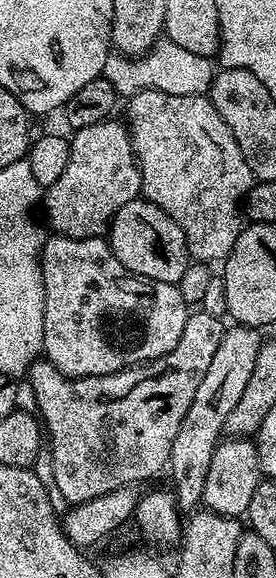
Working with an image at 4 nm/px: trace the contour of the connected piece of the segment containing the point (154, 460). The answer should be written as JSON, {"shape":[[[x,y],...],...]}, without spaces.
{"shape":[[[202,309],[196,311],[196,315],[188,314],[185,333],[181,333],[181,341],[169,353],[117,373],[74,379],[57,370],[45,357],[31,364],[25,379],[35,394],[37,413],[49,440],[53,478],[60,497],[69,505],[93,501],[93,497],[101,497],[101,493],[109,493],[126,483],[142,484],[143,479],[153,478],[155,471],[170,464],[177,429],[181,429],[181,421],[185,421],[185,413],[189,413],[189,405],[197,397],[197,385],[201,385],[201,377],[205,377],[225,330],[220,316]]]}

